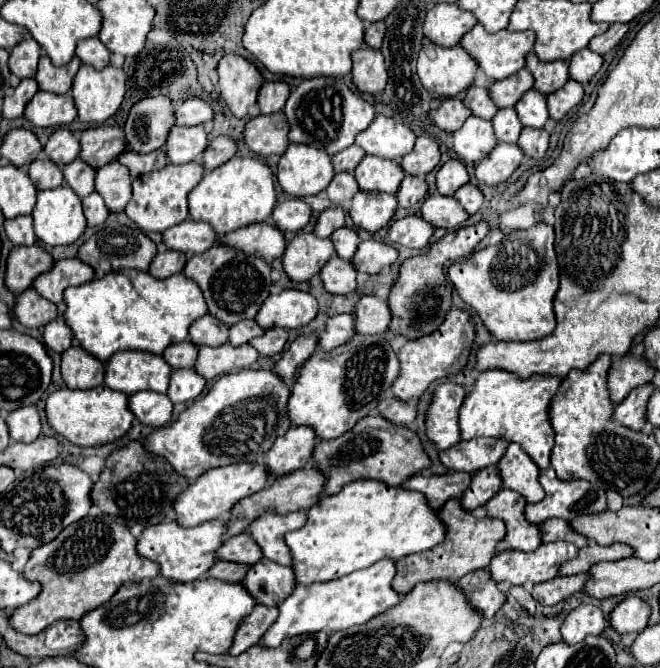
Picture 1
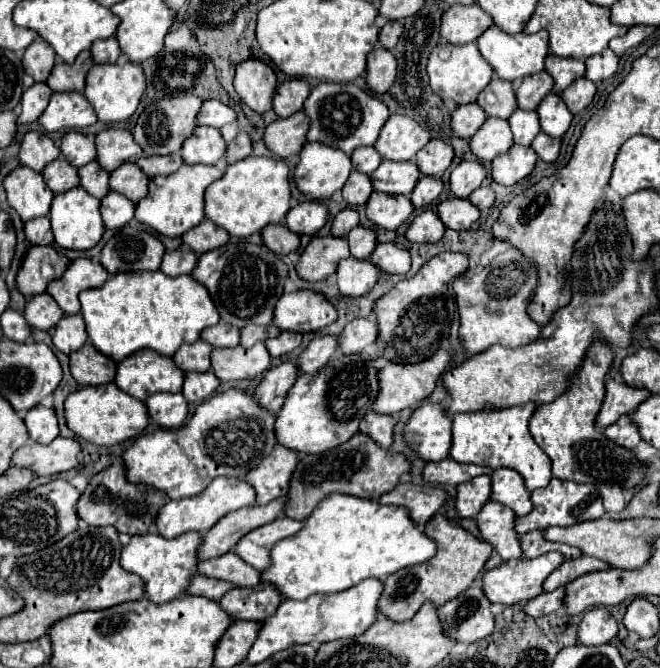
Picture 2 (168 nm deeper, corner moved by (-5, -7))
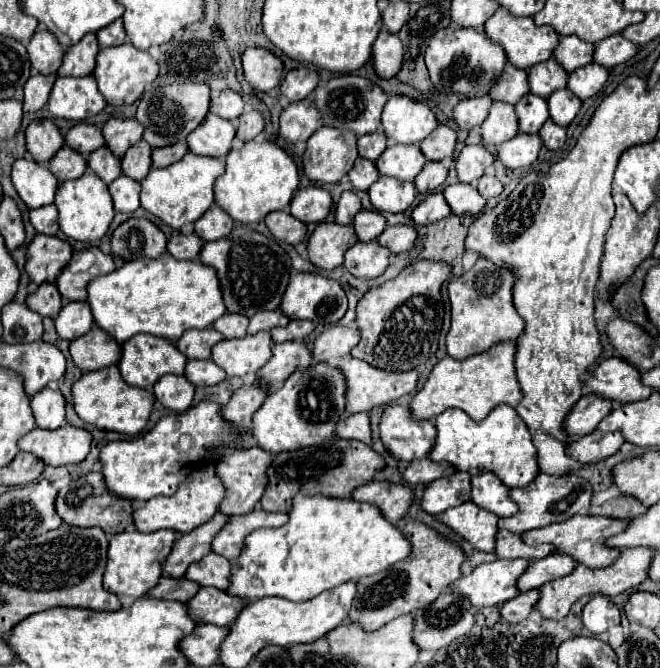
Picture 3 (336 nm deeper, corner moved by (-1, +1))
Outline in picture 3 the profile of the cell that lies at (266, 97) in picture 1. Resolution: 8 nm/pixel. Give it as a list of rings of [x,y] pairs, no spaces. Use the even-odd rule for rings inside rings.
[[[299,67],[285,75],[281,81],[281,93],[289,101],[301,101],[309,97],[319,83],[319,71],[315,67]]]

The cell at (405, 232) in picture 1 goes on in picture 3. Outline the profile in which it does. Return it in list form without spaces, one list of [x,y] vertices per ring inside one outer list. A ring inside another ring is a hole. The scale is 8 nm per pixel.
[[[443,191],[427,195],[411,213],[415,225],[435,223],[439,219],[445,219],[447,215],[451,215],[451,209],[449,209],[449,205],[447,205],[447,201],[443,197]]]

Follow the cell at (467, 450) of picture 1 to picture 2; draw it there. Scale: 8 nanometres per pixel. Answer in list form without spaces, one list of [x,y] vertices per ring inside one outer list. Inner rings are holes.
[[[431,461],[423,469],[423,479],[431,483],[441,483],[441,485],[459,485],[465,481],[471,481],[477,475],[489,475],[489,469],[481,469],[481,465],[457,465],[457,461]]]

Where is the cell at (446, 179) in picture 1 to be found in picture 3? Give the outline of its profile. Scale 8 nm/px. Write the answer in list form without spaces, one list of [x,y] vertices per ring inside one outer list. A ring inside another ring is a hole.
[[[465,145],[457,157],[457,175],[461,183],[475,185],[495,157],[483,145]]]

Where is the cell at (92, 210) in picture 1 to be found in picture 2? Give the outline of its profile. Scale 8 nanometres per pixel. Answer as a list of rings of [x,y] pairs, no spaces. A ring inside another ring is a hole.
[[[109,191],[101,199],[101,217],[103,217],[105,229],[123,227],[133,219],[133,213],[135,213],[135,203],[119,193]]]

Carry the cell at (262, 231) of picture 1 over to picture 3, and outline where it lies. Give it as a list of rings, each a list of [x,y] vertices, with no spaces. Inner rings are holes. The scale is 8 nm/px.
[[[275,211],[269,213],[269,217],[265,219],[271,235],[279,241],[285,241],[289,245],[299,245],[305,239],[307,227],[305,223],[297,221],[293,215],[289,215],[287,211]]]

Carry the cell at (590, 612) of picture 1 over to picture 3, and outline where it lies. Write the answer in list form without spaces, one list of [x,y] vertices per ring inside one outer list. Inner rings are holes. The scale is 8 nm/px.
[[[595,595],[585,607],[583,607],[583,625],[593,633],[605,633],[611,625],[619,625],[621,613],[611,597]]]

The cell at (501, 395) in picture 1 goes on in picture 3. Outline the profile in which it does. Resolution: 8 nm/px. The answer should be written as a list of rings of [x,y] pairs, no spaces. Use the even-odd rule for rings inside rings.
[[[499,405],[483,421],[473,421],[461,409],[447,409],[435,419],[435,445],[429,451],[431,461],[445,461],[457,471],[467,471],[469,475],[479,475],[483,471],[495,473],[503,485],[509,489],[529,485],[537,473],[537,449],[531,443],[531,433],[521,421],[517,411],[509,405]]]

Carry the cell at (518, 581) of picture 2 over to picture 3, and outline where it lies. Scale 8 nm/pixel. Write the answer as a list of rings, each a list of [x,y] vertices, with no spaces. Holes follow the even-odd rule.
[[[497,559],[493,563],[483,563],[475,567],[471,575],[449,585],[449,591],[467,597],[473,607],[503,605],[519,595],[515,583],[527,565],[527,559]]]

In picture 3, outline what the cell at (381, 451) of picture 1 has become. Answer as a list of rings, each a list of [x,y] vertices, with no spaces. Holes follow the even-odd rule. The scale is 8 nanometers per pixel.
[[[331,439],[317,447],[305,447],[289,453],[273,455],[267,469],[267,489],[261,497],[261,507],[269,513],[289,513],[291,501],[297,493],[301,495],[325,495],[325,497],[349,497],[355,487],[369,483],[377,471],[385,467],[381,455],[361,441]]]

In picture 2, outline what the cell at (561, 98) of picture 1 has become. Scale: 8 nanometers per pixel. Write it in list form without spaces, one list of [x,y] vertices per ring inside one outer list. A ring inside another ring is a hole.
[[[581,77],[579,81],[575,81],[573,85],[569,85],[569,89],[565,89],[561,93],[561,99],[565,101],[565,105],[575,115],[575,113],[579,113],[581,109],[585,109],[591,103],[593,95],[595,95],[595,85],[589,79]]]

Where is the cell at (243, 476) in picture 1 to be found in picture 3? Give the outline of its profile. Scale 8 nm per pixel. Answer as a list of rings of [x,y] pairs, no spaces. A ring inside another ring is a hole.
[[[203,463],[203,465],[197,465],[197,469],[189,473],[189,477],[179,485],[175,495],[153,497],[143,507],[137,507],[133,511],[133,525],[139,533],[149,533],[149,531],[159,531],[159,529],[173,529],[179,533],[189,533],[195,527],[207,523],[217,513],[217,507],[223,495],[225,495],[225,487],[215,475],[215,465]]]

